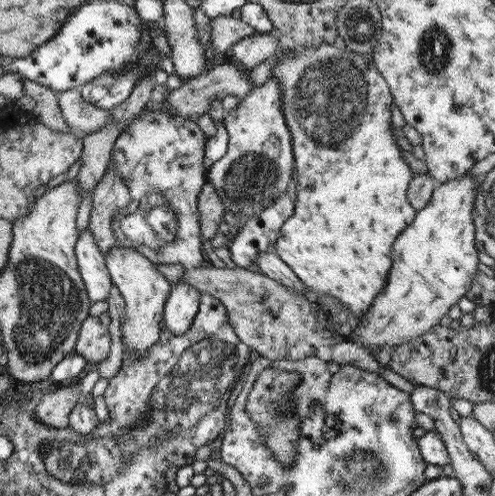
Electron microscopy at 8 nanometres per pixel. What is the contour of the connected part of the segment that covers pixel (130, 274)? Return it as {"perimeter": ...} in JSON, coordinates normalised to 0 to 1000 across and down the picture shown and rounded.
{"perimeter":[[[226,494],[208,520],[222,567],[238,581],[251,603],[251,625],[240,643],[242,675],[246,675],[242,692],[246,692],[248,712],[263,712],[263,724],[271,724],[271,716],[283,724],[283,720],[291,720],[299,700],[307,700],[323,679],[331,609],[345,575],[315,542],[315,534],[303,530],[265,494],[261,498]]]}

